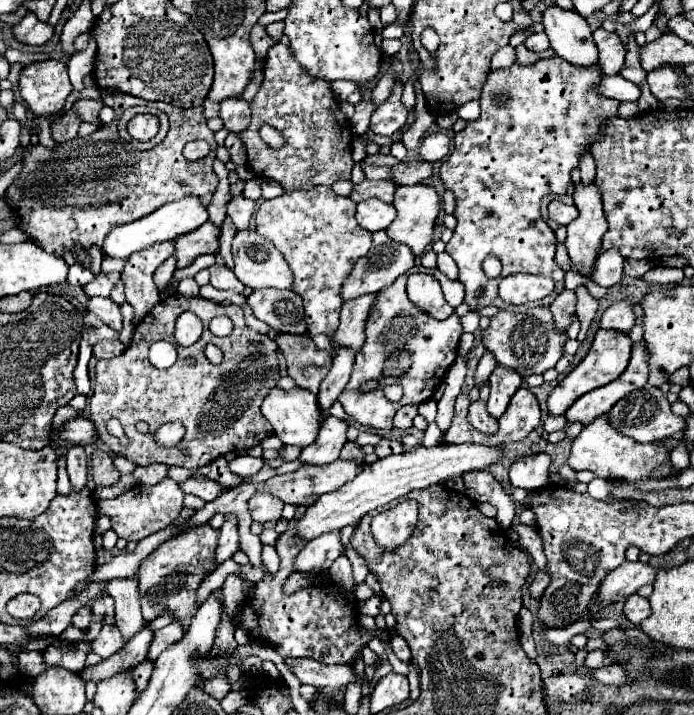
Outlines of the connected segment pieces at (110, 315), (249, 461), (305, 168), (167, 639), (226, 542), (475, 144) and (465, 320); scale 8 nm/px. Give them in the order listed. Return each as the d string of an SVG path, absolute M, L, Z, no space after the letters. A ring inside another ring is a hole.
M93 296L87 302L87 310L93 312L97 318L101 318L109 328L113 328L113 330L121 330L123 328L123 318L121 318L119 304L115 304L113 300L101 298L101 296Z
M237 456L235 460L229 462L229 470L239 476L251 476L257 474L263 468L265 460L263 458L253 458L253 456Z
M281 42L269 48L263 74L263 84L251 102L253 120L249 128L237 134L247 148L251 170L259 178L279 182L285 192L299 188L307 190L317 184L333 186L337 180L351 180L353 132L345 114L339 110L331 84L307 76L307 72L295 64L291 48ZM263 124L277 128L285 138L285 146L275 150L265 144L259 136Z
M175 620L169 626L157 630L155 640L151 640L151 656L149 656L149 660L155 660L167 646L171 646L175 640L179 640L179 636L183 636L183 624L179 620Z
M227 514L225 516L225 524L221 526L221 534L219 534L219 544L215 548L215 556L213 568L219 568L227 558L231 558L233 552L239 550L239 534L237 534L237 518Z
M559 56L543 58L537 60L535 64L529 64L527 66L514 63L510 68L497 69L489 72L487 82L485 82L485 86L483 86L481 91L481 98L479 98L479 102L481 102L481 116L479 116L477 120L473 120L473 122L467 122L467 126L465 126L461 132L455 134L455 138L453 138L453 140L455 140L455 148L453 148L453 152L449 154L449 158L447 158L447 160L441 164L441 168L439 168L439 176L441 176L441 180L443 180L443 184L445 184L445 188L447 188L447 190L453 190L453 192L455 192L455 198L457 198L457 210L455 210L457 228L455 228L455 232L453 232L453 238L447 242L447 254L451 254L451 258L453 258L453 260L457 262L457 266L459 266L459 280L465 284L465 304L467 304L471 310L481 310L481 308L485 308L485 306L497 306L497 308L501 308L501 310L525 312L525 310L533 308L533 306L549 306L551 300L555 300L555 296L565 288L565 286L563 286L563 270L559 270L559 266L553 262L557 244L555 233L543 220L541 220L541 200L543 200L545 196L549 196L549 194L557 194L557 196L567 194L569 184L571 184L571 170L579 166L579 158L581 158L583 154L587 154L587 152L591 150L591 144L595 142L595 138L599 138L599 136L603 134L605 124L607 124L613 116L619 116L619 104L621 104L621 102L619 102L619 100L613 100L613 98L605 98L605 96L599 94L601 76L603 76L603 72L601 72L599 64L577 68L575 64L571 64L571 62L567 62L567 60L559 60ZM487 256L497 256L497 258L501 260L501 264L503 264L501 276L497 276L495 282L491 282L491 280L485 276L483 268L481 268L481 264L483 264L483 260L485 260ZM509 272L531 272L531 274L539 274L539 276L553 278L553 280L555 280L555 290L553 290L549 296L545 296L543 300L529 302L529 304L521 304L521 306L511 306L511 304L503 302L503 300L499 298L499 294L497 294L497 286L499 286L501 278L509 276ZM479 288L485 288L485 290L487 290L487 292L483 294L481 300L475 298L475 292L477 292Z
M467 312L467 316L461 318L463 330L465 332L477 332L479 330L479 320L481 320L481 316L477 312Z

